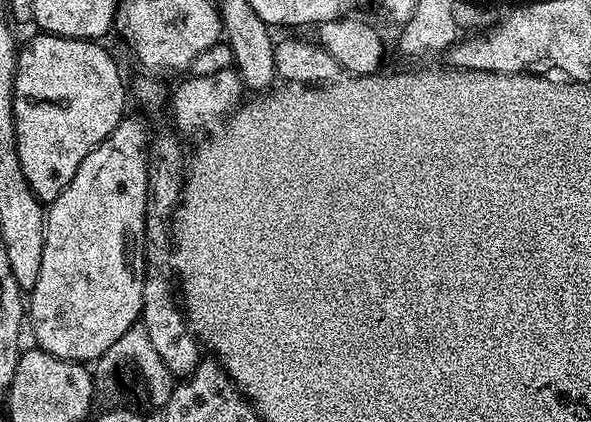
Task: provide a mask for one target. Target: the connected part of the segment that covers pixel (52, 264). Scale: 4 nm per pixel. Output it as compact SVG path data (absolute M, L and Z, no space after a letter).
M126 118L119 122L117 129L99 146L95 146L79 162L75 170L75 178L67 182L67 186L48 205L45 214L45 241L43 242L43 262L39 265L39 278L27 296L27 320L33 324L33 336L36 347L50 352L55 358L63 358L74 362L96 362L111 346L118 342L141 318L141 286L145 283L145 211L147 210L147 194L149 193L149 142L151 132L145 129L141 120Z

